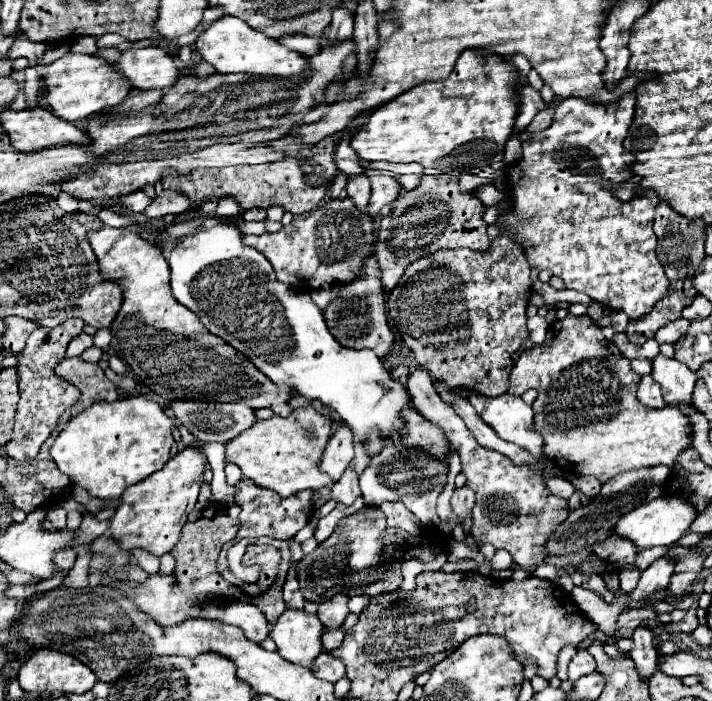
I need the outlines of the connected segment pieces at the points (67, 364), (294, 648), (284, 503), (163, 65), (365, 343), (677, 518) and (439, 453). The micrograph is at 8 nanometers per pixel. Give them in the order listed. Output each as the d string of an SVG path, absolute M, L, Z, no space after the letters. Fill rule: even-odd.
M64 358L54 368L54 374L64 378L64 380L70 380L84 394L78 408L74 408L76 412L90 408L92 402L116 400L118 398L116 384L112 384L104 376L104 370L100 368L100 364L88 364L88 362L82 362L80 358Z
M288 606L276 620L270 636L280 656L306 668L312 668L314 658L322 652L322 624L316 614L308 614L306 610Z
M240 480L236 484L236 504L240 504L242 512L240 512L240 532L236 536L236 540L240 538L260 538L260 536L270 536L270 538L278 538L278 540L290 540L294 538L294 534L304 528L308 524L308 516L312 516L314 504L314 490L304 490L298 492L294 496L282 498L276 496L276 492L268 492L266 488L256 488L256 484L252 484L250 480Z
M148 46L140 50L126 50L116 62L116 68L140 90L166 90L178 80L176 60L160 46Z
M370 256L364 264L364 272L358 280L354 280L348 288L342 288L340 296L330 302L330 306L324 310L326 324L332 332L332 336L348 348L372 348L380 359L384 359L391 352L391 346L395 341L393 332L388 328L386 320L386 306L384 306L384 292L380 284L380 270Z
M660 496L656 500L650 500L638 508L634 508L632 512L628 512L626 516L622 516L614 528L616 534L630 538L632 542L636 542L640 548L652 548L652 546L670 546L674 542L678 542L688 528L692 526L692 522L696 520L696 508L692 508L692 504L688 504L682 498L674 498L674 496Z
M406 410L402 414L404 422L406 422L406 430L404 430L404 442L408 446L420 446L426 452L430 452L432 456L444 460L448 456L448 442L442 434L440 428L432 426L428 420L424 420L424 416L416 410Z

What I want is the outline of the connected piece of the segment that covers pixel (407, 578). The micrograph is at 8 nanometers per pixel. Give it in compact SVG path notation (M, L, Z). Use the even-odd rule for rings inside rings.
M410 558L410 560L404 560L402 562L402 576L404 576L404 582L402 586L394 592L398 598L408 594L408 592L414 592L416 590L416 576L422 574L422 572L428 572L428 570L438 570L438 566L432 566L432 562L422 562L420 558Z

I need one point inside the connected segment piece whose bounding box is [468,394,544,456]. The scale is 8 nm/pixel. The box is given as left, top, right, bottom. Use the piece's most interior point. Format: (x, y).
(512, 419)

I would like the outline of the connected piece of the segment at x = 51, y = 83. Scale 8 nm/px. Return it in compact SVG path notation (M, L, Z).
M66 54L52 62L50 66L38 68L38 76L44 78L46 86L46 102L52 112L68 122L82 120L90 114L98 114L102 108L114 106L124 100L132 88L128 88L128 80L112 68L102 56L84 56L84 54Z

